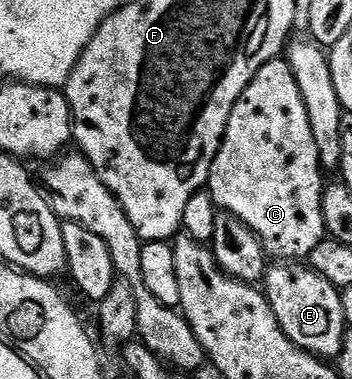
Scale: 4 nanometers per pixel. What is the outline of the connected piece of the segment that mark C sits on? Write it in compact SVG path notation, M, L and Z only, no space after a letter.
M276 59L265 63L261 71L245 87L245 91L237 99L233 111L227 120L223 143L215 152L215 158L211 164L211 174L207 177L206 188L209 190L211 198L215 200L216 206L224 213L237 215L241 223L245 223L257 235L257 239L262 243L264 251L271 259L307 259L310 258L313 247L325 239L323 227L323 216L321 215L321 198L325 181L322 181L324 172L321 170L319 156L317 155L317 143L313 143L313 129L309 127L309 113L305 111L305 99L301 99L301 87L297 87L297 79L293 79L293 71L289 67L286 59Z

